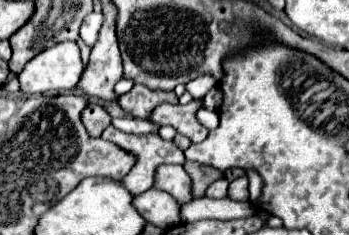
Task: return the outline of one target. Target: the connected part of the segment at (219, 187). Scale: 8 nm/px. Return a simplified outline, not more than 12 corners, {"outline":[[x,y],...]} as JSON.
{"outline":[[228,180],[212,182],[206,194],[216,194],[216,198],[226,198]]}

